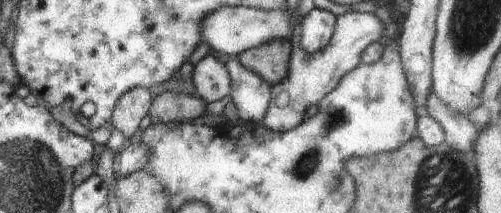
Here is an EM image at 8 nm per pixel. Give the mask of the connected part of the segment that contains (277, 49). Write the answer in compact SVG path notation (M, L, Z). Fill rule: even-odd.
M271 40L261 48L245 50L236 58L253 74L257 74L272 87L287 78L289 61L293 54L290 40Z

